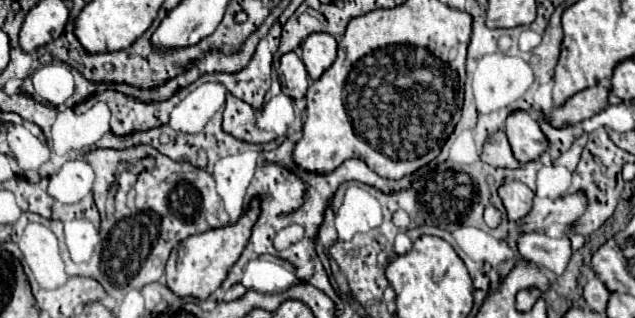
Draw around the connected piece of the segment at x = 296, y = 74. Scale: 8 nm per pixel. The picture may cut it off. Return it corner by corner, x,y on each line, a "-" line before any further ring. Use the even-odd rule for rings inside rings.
295,52
281,56
279,64
279,82
281,90
291,98
303,98
307,92
307,68

